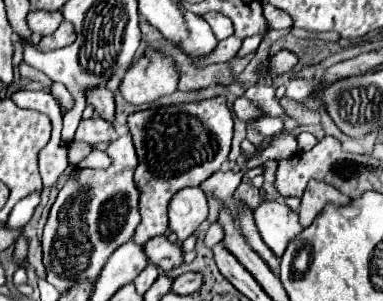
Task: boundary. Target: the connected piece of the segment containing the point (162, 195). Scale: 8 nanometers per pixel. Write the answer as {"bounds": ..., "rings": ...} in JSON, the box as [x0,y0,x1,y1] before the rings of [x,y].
{"bounds":[129,98,233,244],"rings":[[[225,98],[203,100],[197,104],[179,104],[165,108],[149,108],[129,116],[129,130],[139,156],[135,182],[139,184],[141,222],[135,230],[135,244],[145,244],[167,230],[167,204],[175,192],[187,186],[199,186],[211,174],[223,168],[231,150],[233,118]]]}

